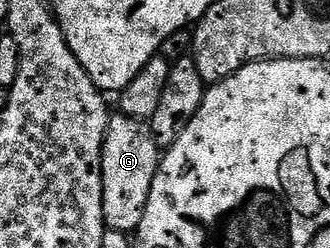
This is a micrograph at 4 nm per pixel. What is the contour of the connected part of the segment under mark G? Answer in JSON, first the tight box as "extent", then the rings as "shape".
{"extent":[101,113,159,232],"shape":[[[120,113],[114,114],[107,125],[107,133],[103,141],[103,157],[101,158],[103,217],[108,230],[136,232],[137,226],[143,221],[143,213],[147,209],[147,197],[151,197],[151,185],[157,176],[158,166],[159,148],[148,126],[140,119],[132,119]]]}

